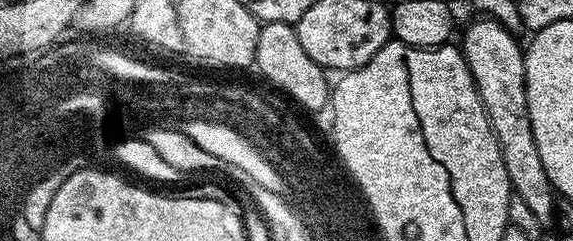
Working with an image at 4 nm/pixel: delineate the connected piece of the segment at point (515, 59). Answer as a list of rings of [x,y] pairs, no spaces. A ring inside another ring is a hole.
[[[477,18],[475,24],[463,35],[461,50],[467,59],[471,76],[483,102],[483,108],[491,122],[493,133],[499,142],[501,157],[505,161],[505,173],[509,173],[512,192],[519,194],[526,205],[537,215],[542,225],[549,224],[557,215],[557,192],[545,173],[541,153],[537,153],[537,141],[533,141],[533,125],[529,121],[527,86],[525,85],[524,48],[514,34],[495,19]]]

